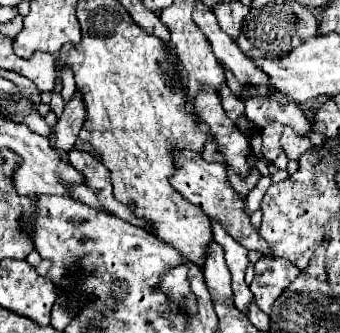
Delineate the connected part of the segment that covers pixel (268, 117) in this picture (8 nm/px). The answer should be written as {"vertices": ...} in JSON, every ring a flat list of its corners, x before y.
{"vertices":[[265,94,265,96,247,96,245,102,245,116,259,128,281,122,289,124,297,134,305,134,311,128,311,122,303,116,301,108,295,102,279,102,277,94]]}

